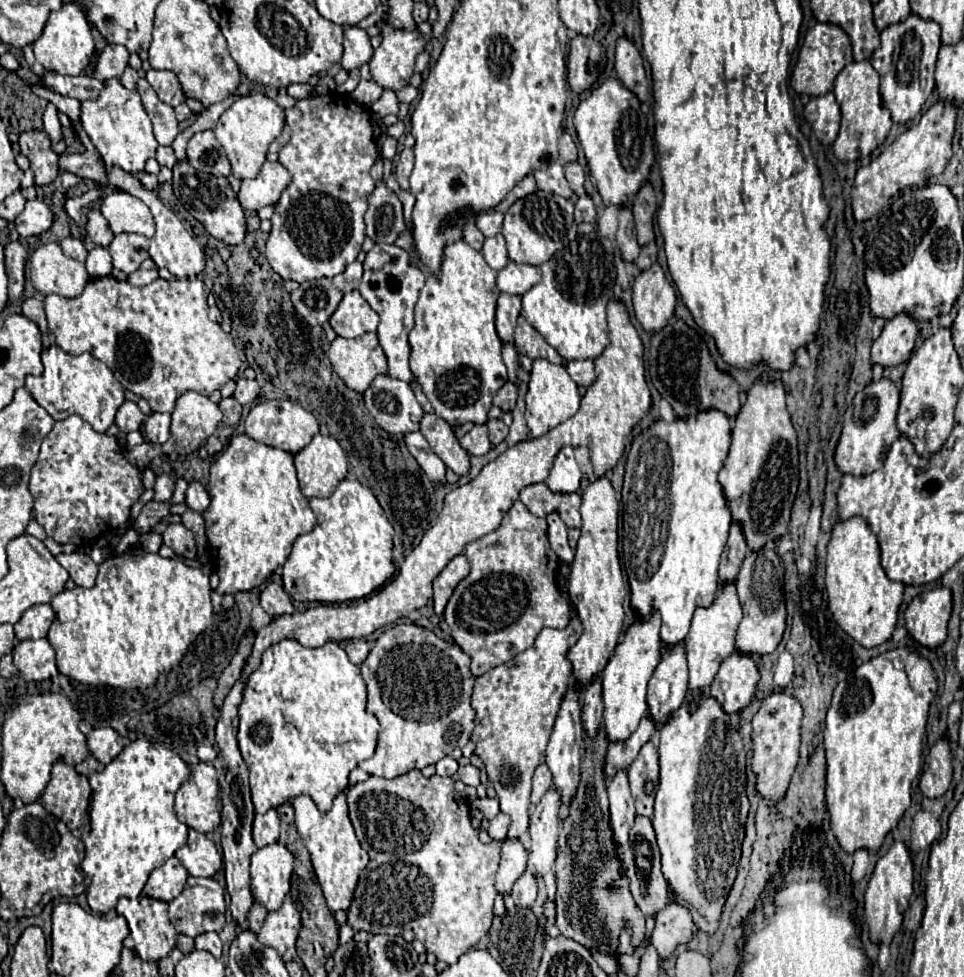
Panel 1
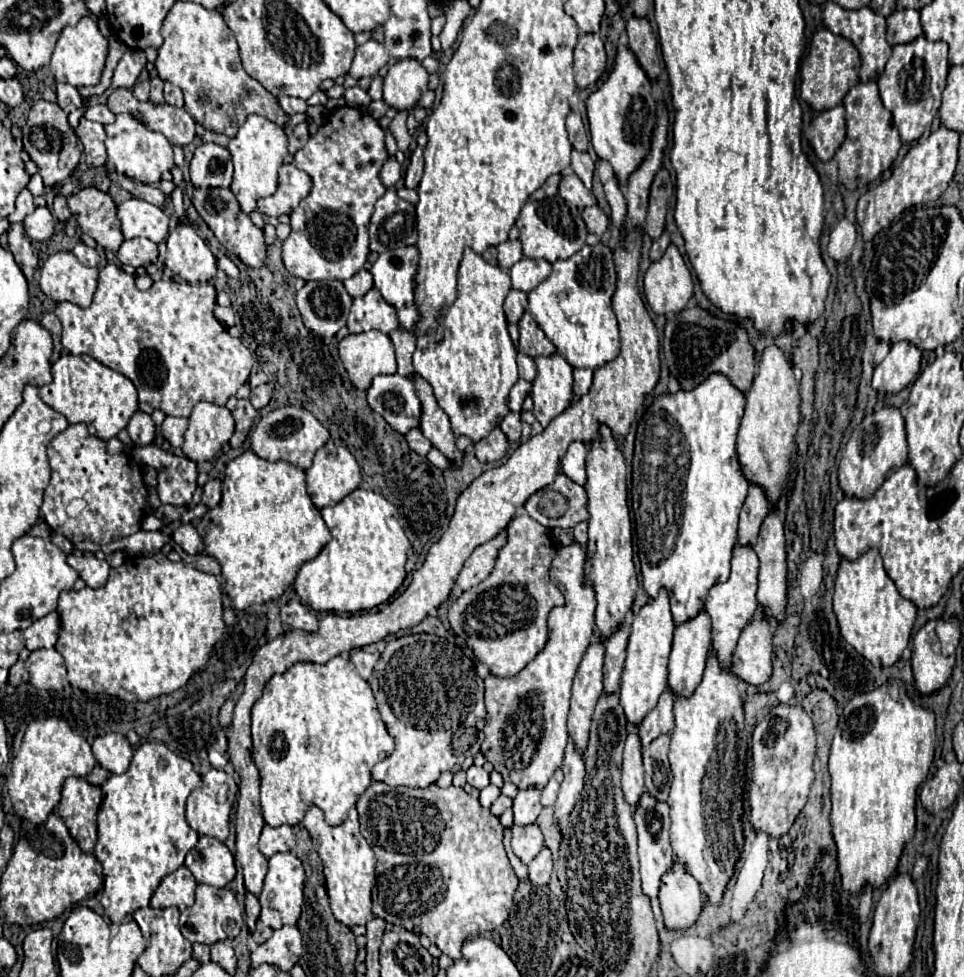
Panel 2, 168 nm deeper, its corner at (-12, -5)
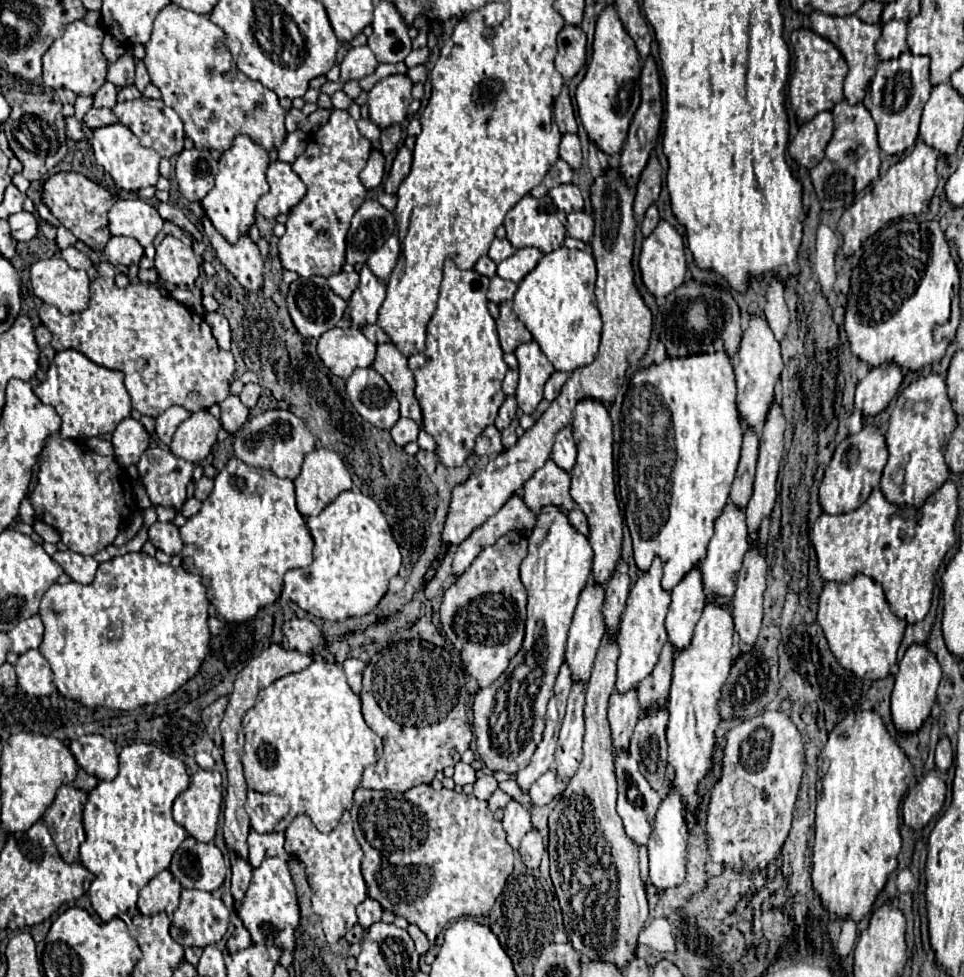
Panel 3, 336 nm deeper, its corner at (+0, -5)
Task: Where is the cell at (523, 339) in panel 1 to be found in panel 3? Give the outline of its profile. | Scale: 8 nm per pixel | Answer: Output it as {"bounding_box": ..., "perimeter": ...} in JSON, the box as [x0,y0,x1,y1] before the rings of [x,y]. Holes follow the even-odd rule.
{"bounding_box":[496,302,534,352],"perimeter":[[[512,302],[500,304],[500,318],[496,320],[496,324],[498,324],[500,346],[504,352],[514,352],[520,344],[534,340],[532,334],[528,332],[528,328],[512,312]]]}

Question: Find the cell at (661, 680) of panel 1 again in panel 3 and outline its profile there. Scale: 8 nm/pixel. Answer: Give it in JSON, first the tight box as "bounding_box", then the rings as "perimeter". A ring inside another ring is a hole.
{"bounding_box":[666,568,704,652],"perimeter":[[[694,568],[672,590],[670,612],[666,616],[668,640],[676,652],[684,650],[684,646],[692,642],[692,630],[700,620],[702,610],[704,610],[702,576],[700,576],[700,570]]]}

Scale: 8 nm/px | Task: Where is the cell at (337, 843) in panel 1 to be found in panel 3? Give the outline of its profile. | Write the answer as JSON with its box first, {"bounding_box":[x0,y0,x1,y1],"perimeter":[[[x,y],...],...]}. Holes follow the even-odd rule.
{"bounding_box":[284,812,366,940],"perimeter":[[[344,812],[340,824],[328,834],[318,832],[306,814],[298,814],[286,828],[284,848],[288,854],[296,854],[306,866],[308,882],[312,888],[312,910],[322,920],[326,940],[340,940],[356,924],[356,906],[366,898],[366,886],[360,872],[362,850],[356,842],[350,814]]]}

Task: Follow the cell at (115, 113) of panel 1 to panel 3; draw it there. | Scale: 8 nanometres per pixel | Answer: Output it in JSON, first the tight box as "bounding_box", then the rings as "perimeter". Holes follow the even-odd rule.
{"bounding_box":[92,122,160,190],"perimeter":[[[116,122],[112,126],[102,126],[94,130],[94,138],[92,138],[92,148],[94,148],[94,156],[96,162],[114,178],[116,186],[122,190],[140,190],[144,186],[152,186],[158,182],[160,172],[160,154],[152,148],[144,148],[140,144],[140,140],[130,132],[130,128],[126,128],[124,124]]]}

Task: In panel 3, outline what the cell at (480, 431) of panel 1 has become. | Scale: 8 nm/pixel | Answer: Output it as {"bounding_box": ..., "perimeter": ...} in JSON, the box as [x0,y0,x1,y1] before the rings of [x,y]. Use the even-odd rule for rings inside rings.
{"bounding_box":[474,426,504,456],"perimeter":[[[488,426],[478,438],[476,438],[476,446],[474,446],[474,456],[496,456],[504,450],[502,440],[500,440],[500,432],[496,430],[496,426]]]}

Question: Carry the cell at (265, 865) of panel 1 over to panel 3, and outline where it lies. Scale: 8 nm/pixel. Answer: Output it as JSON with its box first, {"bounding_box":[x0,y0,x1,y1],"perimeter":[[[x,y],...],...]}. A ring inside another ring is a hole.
{"bounding_box":[238,858,300,950],"perimeter":[[[264,858],[264,862],[252,872],[252,882],[246,892],[244,902],[238,908],[238,916],[252,934],[254,944],[274,944],[282,950],[294,950],[294,928],[300,920],[300,910],[296,902],[296,888],[284,858]]]}

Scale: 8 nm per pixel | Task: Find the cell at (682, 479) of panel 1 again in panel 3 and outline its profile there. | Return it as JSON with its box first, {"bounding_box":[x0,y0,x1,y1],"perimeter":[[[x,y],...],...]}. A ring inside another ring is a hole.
{"bounding_box":[618,352,744,592],"perimeter":[[[726,352],[698,354],[698,356],[688,356],[688,358],[666,358],[662,364],[654,364],[654,366],[650,366],[646,370],[640,370],[632,376],[630,388],[626,392],[624,406],[622,406],[622,446],[620,446],[620,458],[618,458],[620,486],[624,486],[626,494],[628,494],[628,504],[624,508],[624,516],[626,516],[630,536],[632,536],[636,568],[640,572],[648,570],[648,566],[652,564],[652,558],[660,556],[662,566],[664,566],[662,586],[668,592],[674,590],[676,582],[680,582],[680,578],[684,578],[684,574],[688,574],[688,570],[692,570],[692,566],[698,566],[706,558],[708,542],[714,534],[714,522],[720,516],[720,510],[728,504],[728,492],[732,488],[732,482],[734,482],[734,476],[736,476],[736,466],[738,466],[738,460],[740,460],[742,436],[744,436],[744,430],[740,426],[740,418],[738,418],[738,410],[736,410],[734,368],[732,368],[732,362],[726,356]]]}

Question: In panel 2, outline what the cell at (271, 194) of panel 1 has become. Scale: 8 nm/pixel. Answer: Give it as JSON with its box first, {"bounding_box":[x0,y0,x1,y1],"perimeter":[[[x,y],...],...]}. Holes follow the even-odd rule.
{"bounding_box":[258,164,312,218],"perimeter":[[[282,164],[276,194],[262,198],[258,202],[258,210],[274,218],[290,214],[300,204],[300,200],[310,194],[310,190],[312,190],[312,180],[306,172],[298,170],[294,164]]]}

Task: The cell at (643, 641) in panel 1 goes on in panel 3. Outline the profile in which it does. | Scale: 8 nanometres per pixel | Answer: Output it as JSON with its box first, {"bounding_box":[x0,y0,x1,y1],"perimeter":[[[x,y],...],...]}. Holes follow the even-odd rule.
{"bounding_box":[616,558,670,694],"perimeter":[[[656,558],[646,574],[638,576],[638,582],[632,586],[626,602],[626,610],[622,614],[622,624],[618,632],[618,646],[620,646],[620,658],[618,658],[618,678],[616,678],[616,692],[626,694],[628,690],[638,690],[642,680],[652,674],[654,666],[660,660],[660,652],[664,644],[668,642],[668,634],[664,630],[664,618],[670,604],[670,594],[662,590],[662,562]]]}

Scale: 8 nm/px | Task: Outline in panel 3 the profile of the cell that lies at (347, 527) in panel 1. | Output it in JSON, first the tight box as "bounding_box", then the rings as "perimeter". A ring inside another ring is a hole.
{"bounding_box":[282,490,402,622],"perimeter":[[[348,490],[348,492],[342,492],[332,504],[328,504],[318,516],[308,516],[306,524],[308,524],[308,530],[316,544],[314,562],[306,568],[296,568],[296,570],[286,572],[282,596],[292,600],[294,604],[298,604],[308,614],[312,614],[316,618],[324,618],[324,620],[342,622],[350,616],[368,614],[380,602],[380,598],[386,594],[390,578],[398,574],[400,564],[402,564],[400,548],[392,536],[392,530],[386,522],[384,512],[380,510],[380,506],[370,496],[356,492],[356,490]]]}

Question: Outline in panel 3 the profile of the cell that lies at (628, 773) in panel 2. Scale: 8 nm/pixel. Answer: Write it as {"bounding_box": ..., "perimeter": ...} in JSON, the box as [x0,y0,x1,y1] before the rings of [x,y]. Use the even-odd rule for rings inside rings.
{"bounding_box":[608,690,640,752],"perimeter":[[[630,690],[626,694],[614,692],[610,696],[608,720],[612,728],[612,740],[616,752],[628,752],[628,738],[632,738],[632,730],[640,720],[640,706],[636,692]]]}

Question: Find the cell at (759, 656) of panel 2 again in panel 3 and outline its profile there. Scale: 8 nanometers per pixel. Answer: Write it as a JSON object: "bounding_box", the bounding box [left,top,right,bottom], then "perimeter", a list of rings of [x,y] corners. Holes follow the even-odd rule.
{"bounding_box":[732,546,768,654],"perimeter":[[[756,546],[748,550],[744,556],[744,566],[738,574],[738,588],[732,600],[732,618],[734,618],[734,630],[738,634],[740,654],[744,654],[744,650],[752,650],[762,626],[762,594],[766,588],[766,570],[768,570],[766,558],[760,554],[760,548]]]}

